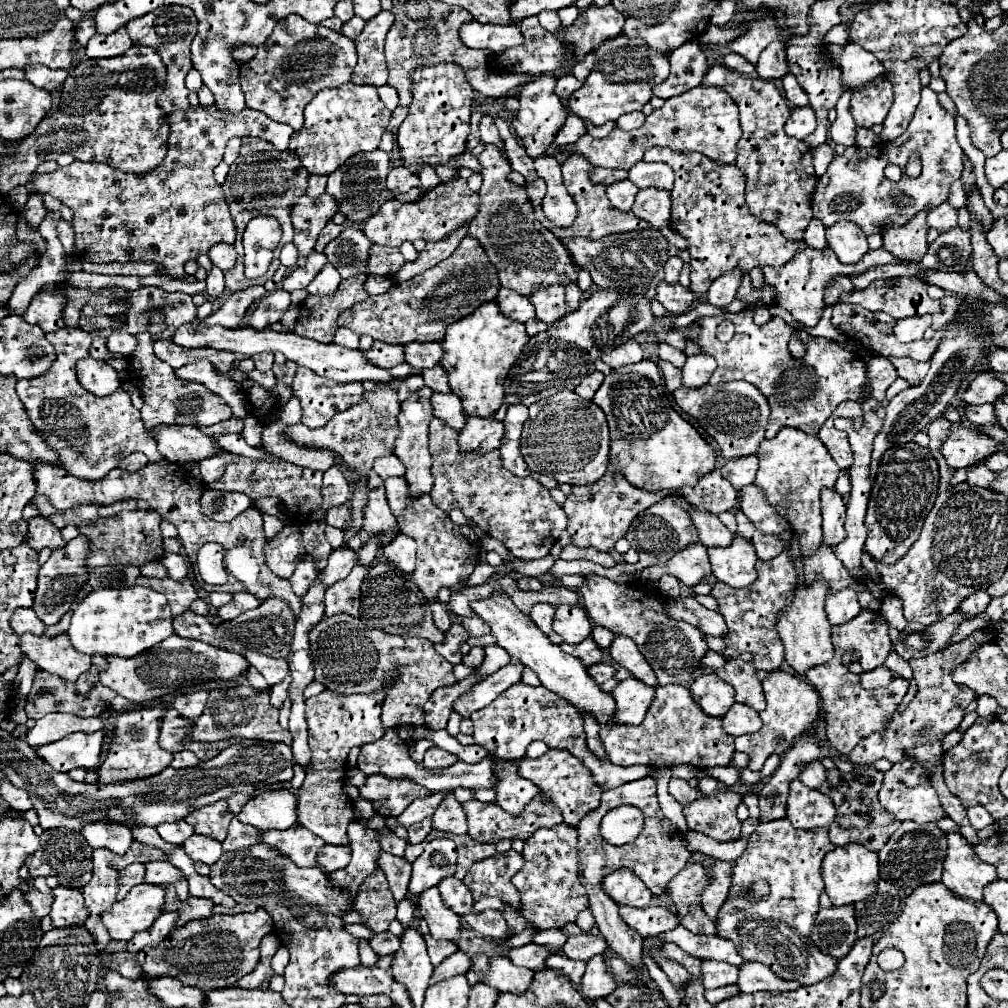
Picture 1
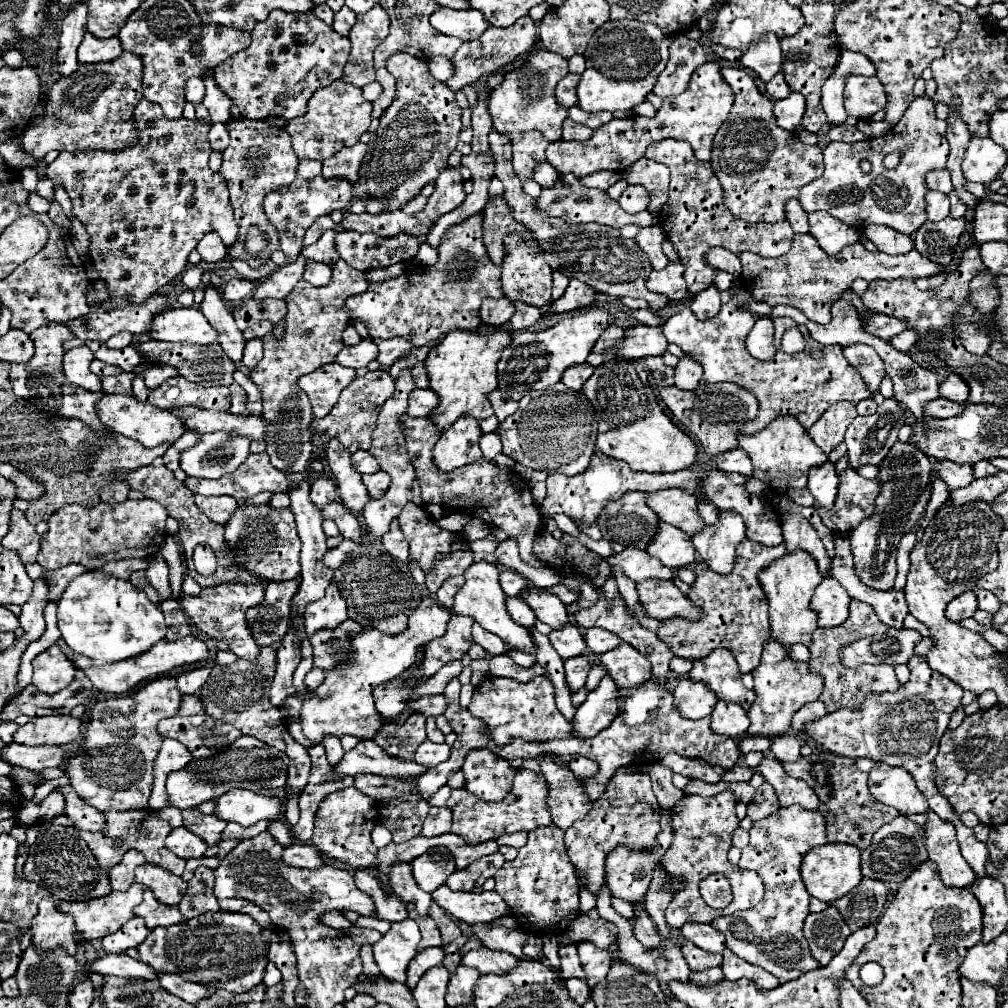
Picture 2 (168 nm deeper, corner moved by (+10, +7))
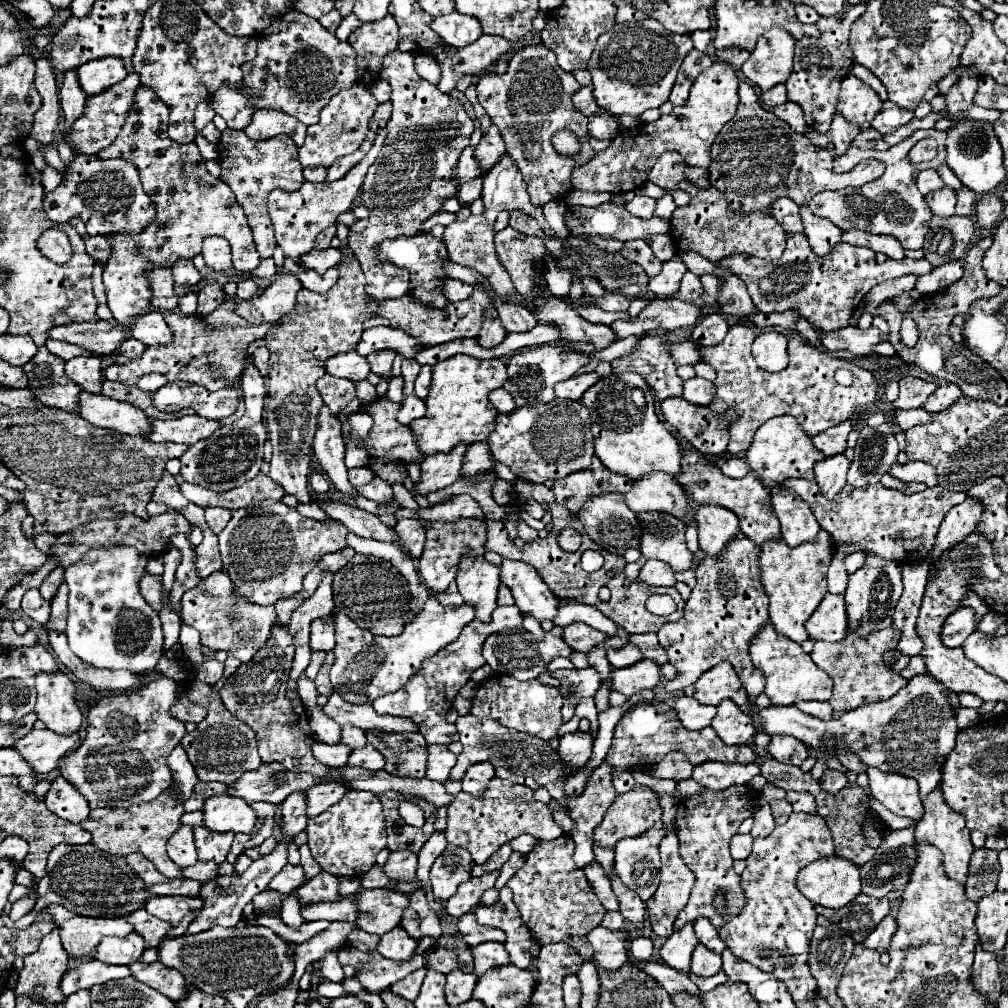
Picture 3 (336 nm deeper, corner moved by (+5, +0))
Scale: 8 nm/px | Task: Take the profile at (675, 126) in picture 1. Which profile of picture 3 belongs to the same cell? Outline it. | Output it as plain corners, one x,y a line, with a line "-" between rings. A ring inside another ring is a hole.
713,63
709,69
699,73
691,87
691,95
683,107
675,107
671,115
661,115
655,123
641,123
633,129
623,129
611,145
597,153
585,167
573,171
573,187
581,191
607,191
625,193
639,189
653,167
653,163
665,151
677,151
683,161
691,167
709,167
711,143
719,135
721,127
735,115
739,77
727,63

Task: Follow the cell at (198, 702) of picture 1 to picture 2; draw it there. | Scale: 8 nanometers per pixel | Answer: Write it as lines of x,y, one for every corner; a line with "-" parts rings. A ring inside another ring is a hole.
202,666
202,668
196,668
196,670
190,670
190,672
184,672
176,678
176,688
180,694
196,694
200,690
200,686
206,682
210,674
210,668
208,666

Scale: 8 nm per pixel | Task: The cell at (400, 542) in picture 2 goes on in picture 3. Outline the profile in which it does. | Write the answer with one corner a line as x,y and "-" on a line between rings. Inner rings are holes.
401,519
395,527
401,545
411,553
413,559
419,559
425,545
425,529
419,519

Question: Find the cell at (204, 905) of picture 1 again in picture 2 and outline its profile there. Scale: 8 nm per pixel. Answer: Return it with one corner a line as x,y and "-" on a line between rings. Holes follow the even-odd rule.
148,888
144,892
144,902
134,908
134,914
142,916
150,930
154,930
158,926
172,926
172,924
182,922
180,910
166,906
166,904
160,904
156,900
156,896
152,896
152,890
148,890

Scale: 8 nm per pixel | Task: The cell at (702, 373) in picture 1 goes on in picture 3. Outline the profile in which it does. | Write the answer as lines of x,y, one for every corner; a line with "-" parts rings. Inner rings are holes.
693,377
693,379
685,381
683,397
693,405
711,405
711,401
715,397
715,385
707,379

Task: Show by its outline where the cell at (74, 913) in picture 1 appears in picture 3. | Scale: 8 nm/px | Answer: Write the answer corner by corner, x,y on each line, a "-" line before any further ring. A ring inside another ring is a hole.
53,929
49,935
43,937
41,947
37,953
31,953
23,959
23,969
17,979
15,995
29,997
37,1003
61,1003
65,997
59,991
59,981
67,971
69,955
65,953
59,937
59,929
-
37,987
43,987
41,993
35,993

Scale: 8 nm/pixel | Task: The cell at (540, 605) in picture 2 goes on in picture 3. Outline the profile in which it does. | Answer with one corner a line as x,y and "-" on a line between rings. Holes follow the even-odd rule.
503,559
499,579
503,585
511,589
515,605
525,615
535,617
537,621
553,619
557,615
559,609
557,597
549,591
545,581
529,563

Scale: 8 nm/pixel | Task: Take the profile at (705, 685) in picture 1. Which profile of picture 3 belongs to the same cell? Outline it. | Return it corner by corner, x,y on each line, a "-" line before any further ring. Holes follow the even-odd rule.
693,697
677,699
673,709
677,711
677,717
683,723
683,727
687,727
691,731
699,731
699,729
705,729
707,725
711,725
711,719
715,717
715,711
717,711
717,707
701,705

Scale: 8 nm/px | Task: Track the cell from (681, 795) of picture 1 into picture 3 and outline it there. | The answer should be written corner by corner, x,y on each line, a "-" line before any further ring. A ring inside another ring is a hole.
671,751
661,763
653,767
653,777
667,777
667,779
689,779
693,773
693,765
685,759
685,753

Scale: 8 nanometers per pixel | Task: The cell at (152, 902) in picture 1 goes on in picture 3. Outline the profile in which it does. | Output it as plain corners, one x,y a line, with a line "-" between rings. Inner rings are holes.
49,905
43,911
51,915
53,927
59,929
65,951
73,957
85,957
91,951
95,951
101,937
107,935
125,937
133,931
133,925
127,923
127,917
119,917
119,919
81,917
67,911
61,905

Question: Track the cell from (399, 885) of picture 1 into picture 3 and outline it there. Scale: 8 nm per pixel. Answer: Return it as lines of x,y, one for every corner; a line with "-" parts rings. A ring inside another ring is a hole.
349,789
339,803
331,805
321,815
309,819
305,833
309,835
307,845
313,859
321,865
323,871
337,877
359,879
375,865
377,853
387,847
383,807
379,797
369,791

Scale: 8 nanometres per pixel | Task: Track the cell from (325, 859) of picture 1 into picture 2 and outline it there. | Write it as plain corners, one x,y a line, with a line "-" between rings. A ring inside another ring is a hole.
302,842
286,848
282,854
282,860
290,866
300,866
300,868
322,868
324,866
320,852
316,852
312,844
302,844

